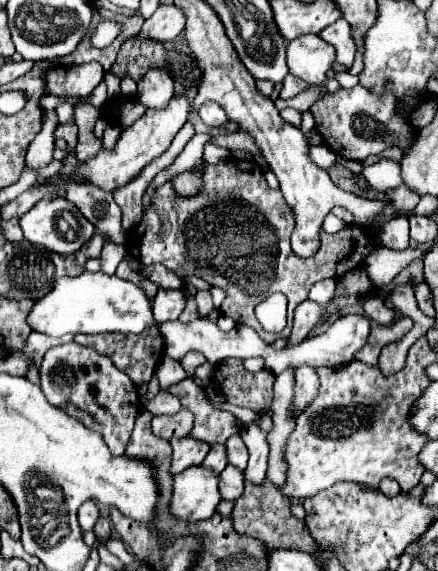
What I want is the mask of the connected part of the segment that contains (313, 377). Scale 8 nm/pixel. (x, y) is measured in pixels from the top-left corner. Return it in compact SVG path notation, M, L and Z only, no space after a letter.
M299 367L295 371L295 393L291 403L291 413L301 415L319 393L319 377L313 367Z

